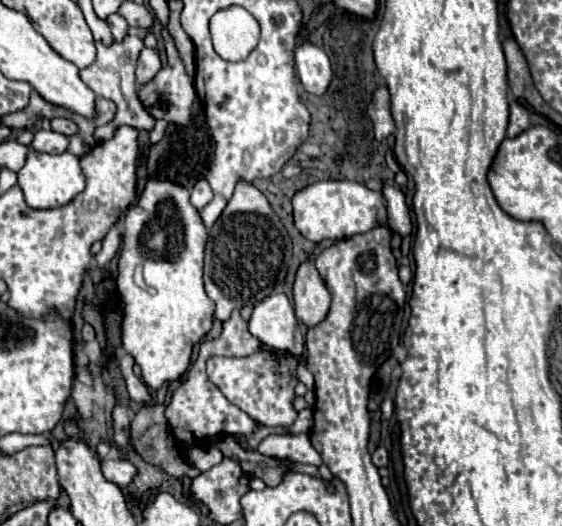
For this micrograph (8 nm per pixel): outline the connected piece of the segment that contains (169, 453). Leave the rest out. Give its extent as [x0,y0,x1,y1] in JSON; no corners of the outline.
[130,405,200,479]

